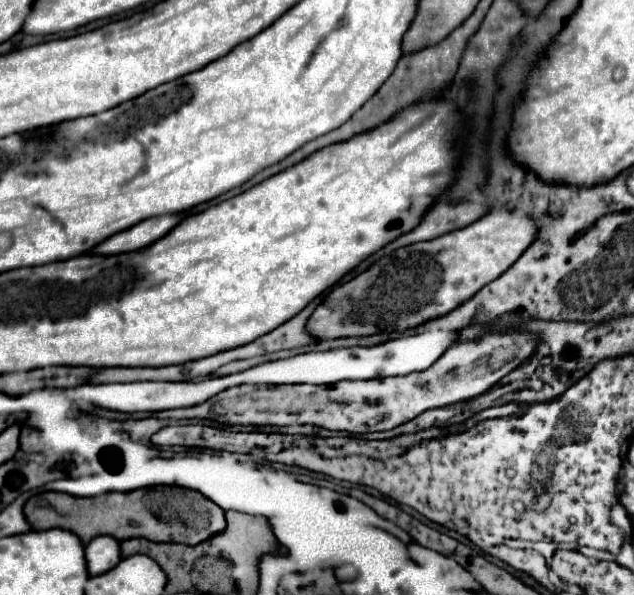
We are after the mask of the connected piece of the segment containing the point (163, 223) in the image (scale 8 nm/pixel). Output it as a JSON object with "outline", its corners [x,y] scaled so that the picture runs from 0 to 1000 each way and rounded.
{"outline":[[[289,358],[229,368],[226,375],[216,375],[213,382],[191,388],[188,395],[178,395],[175,402],[169,402],[169,408],[153,415],[150,422],[156,422],[156,429],[181,429],[188,422],[213,422],[219,415],[232,415],[244,408],[244,402],[254,402],[257,395],[263,395],[263,388],[270,388],[279,375],[285,375],[285,368],[289,368]]]}

